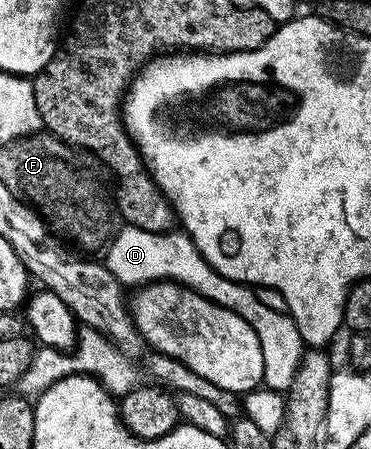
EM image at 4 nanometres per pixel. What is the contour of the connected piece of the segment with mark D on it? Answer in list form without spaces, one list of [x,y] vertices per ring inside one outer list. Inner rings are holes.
[[[123,226],[104,253],[106,268],[125,286],[139,287],[159,281],[179,283],[200,293],[206,299],[211,299],[216,305],[232,309],[232,313],[244,317],[244,321],[252,325],[260,341],[260,353],[264,353],[262,383],[274,391],[289,392],[304,354],[300,329],[296,329],[294,319],[289,313],[276,313],[276,309],[268,309],[268,305],[260,301],[253,286],[232,281],[216,269],[212,269],[210,262],[200,253],[200,249],[196,249],[189,235],[184,231],[176,232],[156,234],[150,230]]]

